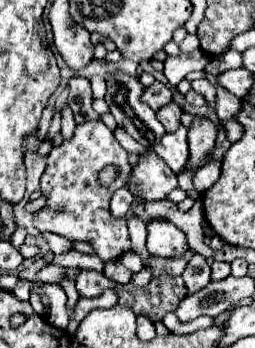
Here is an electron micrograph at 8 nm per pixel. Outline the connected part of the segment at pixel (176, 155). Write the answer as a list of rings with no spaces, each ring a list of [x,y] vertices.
[[[180,126],[174,132],[166,132],[160,140],[160,144],[154,146],[154,152],[172,168],[172,172],[182,172],[182,168],[188,162],[188,140],[186,140],[188,128]]]

